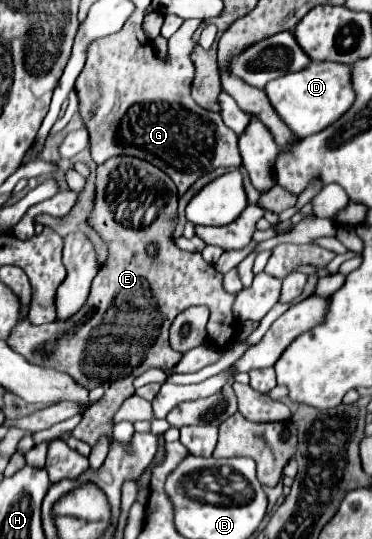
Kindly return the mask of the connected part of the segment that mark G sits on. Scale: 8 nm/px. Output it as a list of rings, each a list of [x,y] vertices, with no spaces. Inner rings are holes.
[[[139,19],[125,21],[125,25],[119,33],[95,39],[87,47],[87,61],[75,81],[75,91],[79,95],[81,121],[89,131],[91,157],[97,165],[101,165],[109,157],[117,157],[117,155],[139,157],[139,159],[159,167],[163,173],[167,173],[173,179],[173,183],[177,185],[179,195],[183,195],[203,173],[207,173],[215,167],[235,169],[241,165],[241,155],[237,149],[237,135],[233,131],[229,131],[229,127],[225,127],[219,113],[207,111],[191,99],[191,81],[193,81],[193,73],[195,73],[193,63],[191,63],[191,53],[197,45],[210,49],[218,31],[215,25],[208,24],[200,38],[195,41],[193,34],[197,31],[199,23],[201,23],[201,19],[189,19],[181,25],[181,29],[169,39],[165,59],[159,59],[157,53],[153,51],[151,41],[145,37]]]

